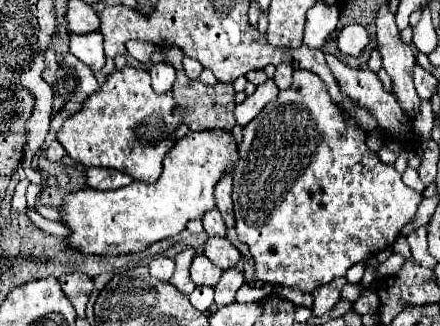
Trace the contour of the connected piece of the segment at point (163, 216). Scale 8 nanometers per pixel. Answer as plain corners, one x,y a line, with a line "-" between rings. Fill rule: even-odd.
207,129
189,131
179,139
163,159
161,177
151,183
131,183
113,191
81,189
67,195
61,213
63,223
71,227
69,243
89,255
137,253
149,245
179,235
189,221
217,207
213,191
225,173
233,173
239,161
239,149
229,131

